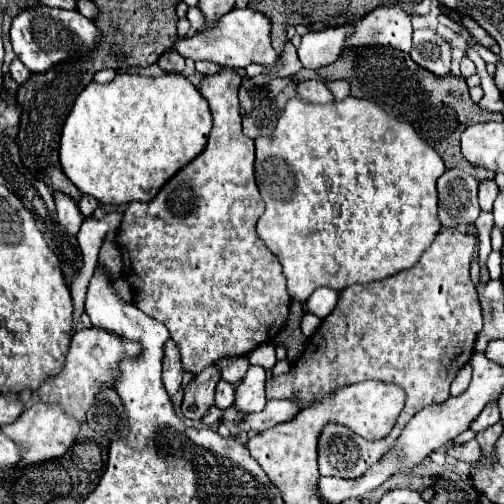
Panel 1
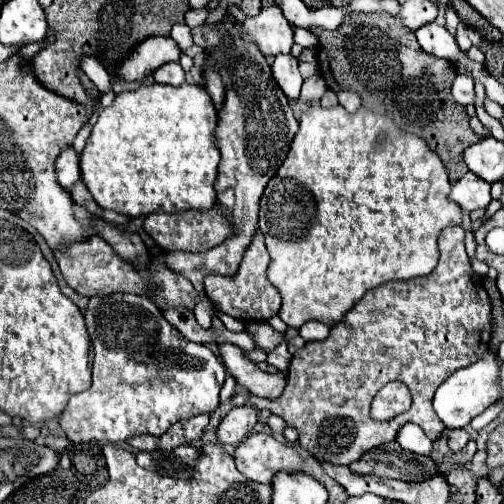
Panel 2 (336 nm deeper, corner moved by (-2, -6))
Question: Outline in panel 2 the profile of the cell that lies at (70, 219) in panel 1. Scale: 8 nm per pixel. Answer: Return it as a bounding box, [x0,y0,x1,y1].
[56,147,80,191]

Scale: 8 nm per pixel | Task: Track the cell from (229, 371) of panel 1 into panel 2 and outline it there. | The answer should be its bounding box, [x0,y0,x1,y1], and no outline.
[220,345,286,399]

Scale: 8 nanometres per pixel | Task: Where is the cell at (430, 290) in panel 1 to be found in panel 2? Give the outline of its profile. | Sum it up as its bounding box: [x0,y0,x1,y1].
[248,229,492,465]

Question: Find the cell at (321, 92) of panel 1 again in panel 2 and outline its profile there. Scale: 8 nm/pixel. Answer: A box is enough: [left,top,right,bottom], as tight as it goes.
[272,53,302,99]

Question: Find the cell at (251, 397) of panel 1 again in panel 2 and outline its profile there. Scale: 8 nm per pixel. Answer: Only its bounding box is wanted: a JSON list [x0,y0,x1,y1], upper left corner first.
[216,407,256,445]

